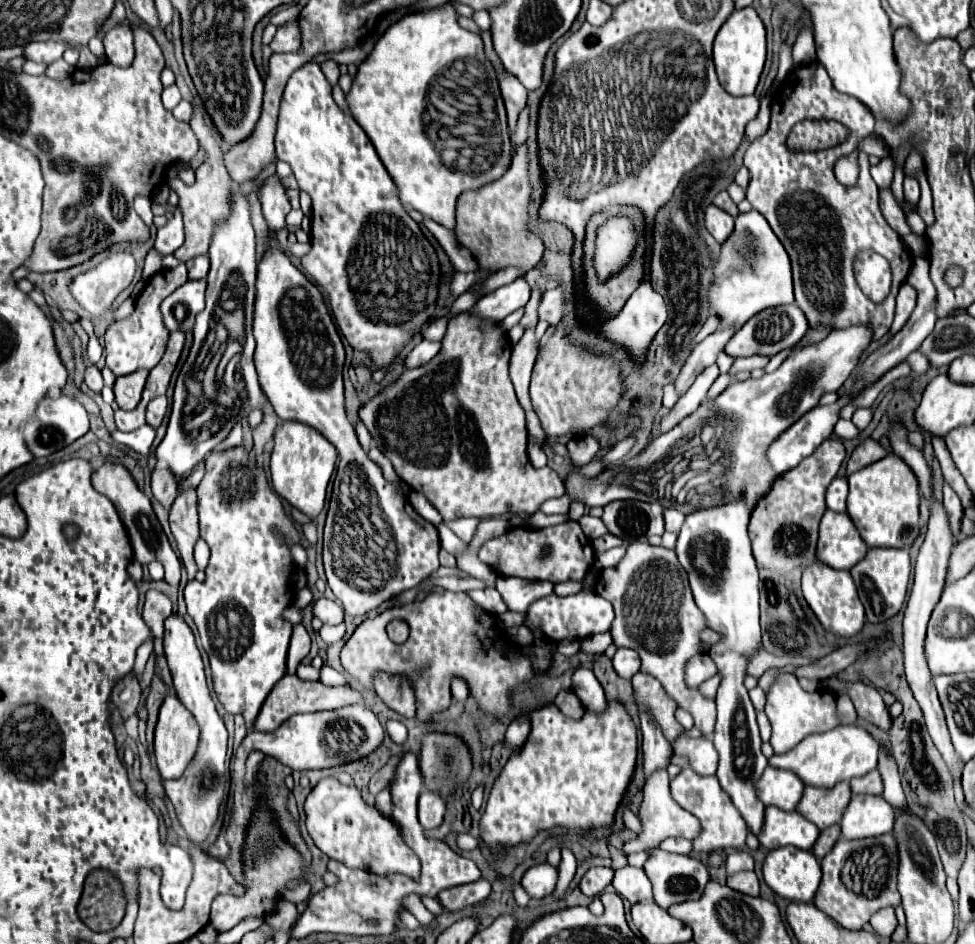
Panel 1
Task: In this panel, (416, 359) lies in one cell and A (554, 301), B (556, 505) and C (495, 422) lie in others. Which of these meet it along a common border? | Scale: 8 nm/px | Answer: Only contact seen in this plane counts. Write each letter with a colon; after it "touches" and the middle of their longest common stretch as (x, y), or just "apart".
A: apart
B: apart
C: touches (427, 361)

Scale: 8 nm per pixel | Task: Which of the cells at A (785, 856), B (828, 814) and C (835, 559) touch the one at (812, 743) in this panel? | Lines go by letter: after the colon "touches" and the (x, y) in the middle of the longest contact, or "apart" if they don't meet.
A: apart
B: touches (827, 787)
C: apart

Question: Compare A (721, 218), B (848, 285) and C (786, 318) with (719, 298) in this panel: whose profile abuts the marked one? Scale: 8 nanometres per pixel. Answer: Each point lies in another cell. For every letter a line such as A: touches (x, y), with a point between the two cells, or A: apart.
A: touches (733, 226)
B: touches (783, 246)
C: touches (762, 310)

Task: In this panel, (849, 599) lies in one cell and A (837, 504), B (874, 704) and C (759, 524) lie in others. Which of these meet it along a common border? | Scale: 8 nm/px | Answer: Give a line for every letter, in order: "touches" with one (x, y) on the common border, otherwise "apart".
A: apart
B: apart
C: touches (810, 564)

